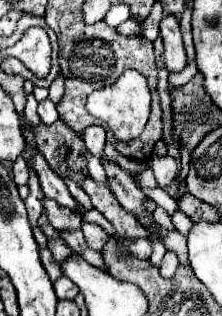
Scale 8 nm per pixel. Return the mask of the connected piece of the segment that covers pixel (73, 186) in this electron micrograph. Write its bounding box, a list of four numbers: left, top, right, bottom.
[64,179,94,215]

